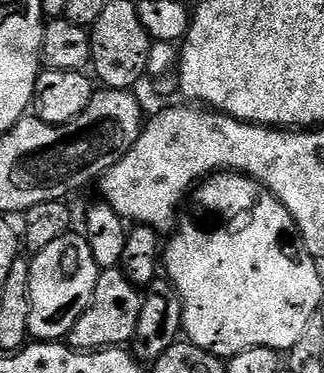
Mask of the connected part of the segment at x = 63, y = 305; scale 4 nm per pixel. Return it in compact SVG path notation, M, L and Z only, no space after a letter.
M84 235L55 238L51 246L32 257L30 266L30 316L28 335L37 342L57 342L68 337L95 294L98 266Z

